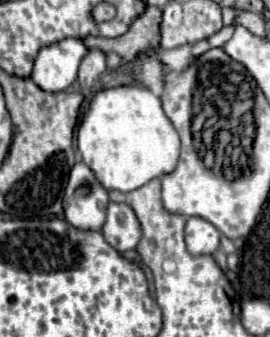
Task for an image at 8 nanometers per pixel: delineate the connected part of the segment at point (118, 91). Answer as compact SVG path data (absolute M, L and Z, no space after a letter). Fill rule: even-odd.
M119 86L95 94L89 112L77 128L77 148L105 190L133 192L145 186L145 182L175 170L181 142L163 112L161 100L149 88Z

